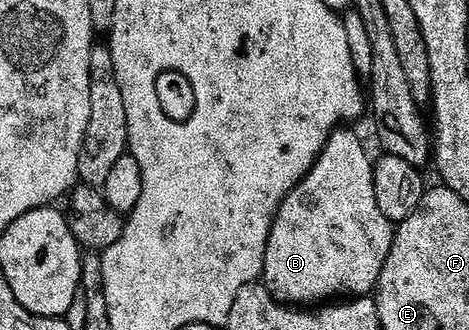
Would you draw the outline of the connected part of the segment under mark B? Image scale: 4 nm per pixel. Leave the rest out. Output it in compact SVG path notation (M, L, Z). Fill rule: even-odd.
M337 129L331 137L328 138L327 145L316 160L316 165L312 167L311 172L305 181L301 182L282 205L280 211L276 213L276 221L272 223L272 235L268 238L268 253L264 264L263 281L267 289L279 301L285 304L295 304L300 308L315 307L315 302L319 304L328 304L333 300L343 299L345 296L368 296L379 287L380 277L384 271L384 265L388 263L388 257L392 254L392 243L394 241L394 224L382 212L382 208L376 199L376 171L374 169L373 159L368 159L368 154L364 151L364 146L360 143L360 138L356 134L351 134L351 129ZM312 190L320 197L320 210L312 210Z

